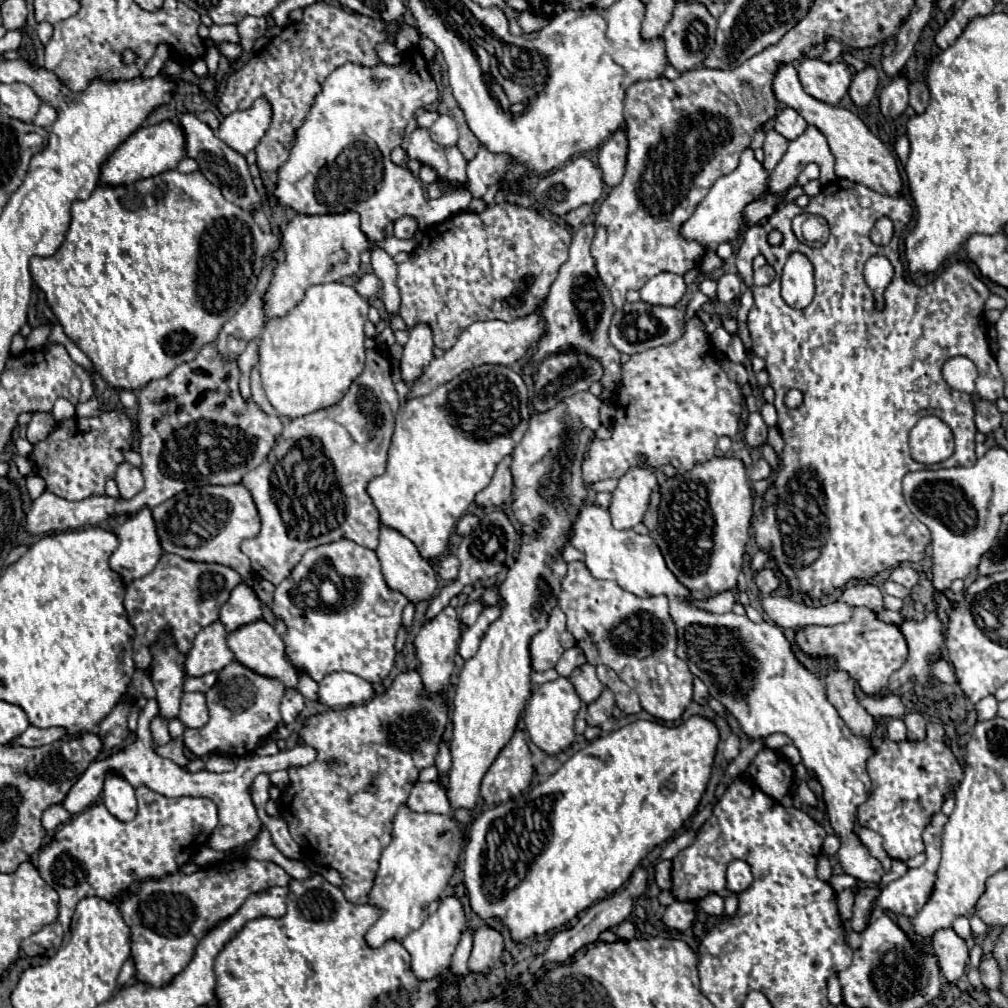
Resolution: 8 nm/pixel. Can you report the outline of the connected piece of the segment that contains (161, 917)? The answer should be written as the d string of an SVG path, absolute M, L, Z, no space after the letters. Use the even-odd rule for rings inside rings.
M250 857L230 859L228 863L212 865L192 875L178 871L164 879L142 881L136 891L118 903L120 915L130 927L130 959L136 967L136 983L166 987L188 967L200 939L220 921L234 915L250 893L288 883L290 875L282 867Z

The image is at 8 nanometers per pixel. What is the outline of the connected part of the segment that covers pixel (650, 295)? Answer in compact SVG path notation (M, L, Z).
M660 273L640 289L640 299L650 305L676 305L686 291L682 275Z

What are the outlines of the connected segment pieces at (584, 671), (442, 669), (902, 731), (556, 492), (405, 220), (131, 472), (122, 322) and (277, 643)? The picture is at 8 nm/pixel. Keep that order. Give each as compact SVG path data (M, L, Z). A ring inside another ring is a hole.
M582 665L582 667L578 667L572 675L570 675L570 681L572 681L572 685L574 685L574 689L576 689L576 693L578 693L578 697L586 703L586 705L590 705L594 699L598 699L598 695L602 693L602 683L598 681L598 677L596 677L596 669L594 669L594 665Z
M446 607L436 619L426 621L416 635L416 655L420 659L420 677L424 681L426 693L438 693L442 695L450 687L450 677L454 671L454 657L458 651L458 639L460 639L460 621L454 607Z
M890 719L888 737L892 741L906 741L906 725L904 725L902 719Z
M580 391L568 399L564 399L560 405L550 409L548 413L534 415L530 419L530 427L524 435L524 439L516 445L512 451L512 475L514 475L514 503L512 513L522 523L522 545L520 553L516 557L516 565L508 571L506 579L500 583L498 593L504 601L502 617L486 629L480 641L478 653L464 663L460 681L456 685L456 697L454 697L454 715L452 715L452 741L450 741L450 753L452 753L452 767L448 771L448 783L444 785L450 807L454 811L458 809L474 809L480 801L480 783L502 747L510 741L510 737L516 731L518 717L530 699L530 673L532 673L532 661L528 643L530 639L546 627L548 613L556 605L558 591L560 591L560 579L566 575L566 563L560 557L560 547L568 543L568 531L580 511L580 507L586 501L586 487L582 481L582 459L588 451L588 443L594 437L594 431L600 427L598 409L602 401L594 397L590 391ZM546 515L548 523L546 527L538 525L538 517Z
M402 217L394 223L394 237L412 239L414 233L416 233L416 221L412 217Z
M122 463L118 465L118 471L116 471L116 485L122 499L132 499L134 495L138 495L138 491L142 491L144 477L140 469L132 467L130 463Z
M172 169L172 171L160 173L150 179L140 179L132 185L120 185L120 187L98 185L86 201L74 201L72 203L72 223L70 223L64 243L52 257L32 257L30 275L32 275L34 283L38 285L38 289L44 293L46 303L52 309L56 321L62 325L66 337L70 341L74 341L74 345L90 357L94 371L108 383L108 389L134 391L154 379L166 377L180 363L194 359L204 345L214 343L222 325L226 321L230 321L238 313L238 307L254 293L258 275L262 273L262 267L266 265L268 257L278 259L278 255L282 255L278 235L272 231L268 231L268 233L262 231L248 211L226 201L224 195L218 191L218 187L214 187L200 171L184 175L184 173L178 173L176 169Z
M254 621L254 623L244 625L244 627L236 629L234 633L230 633L228 647L234 653L234 659L238 663L242 663L244 667L250 667L250 671L254 671L258 675L266 675L270 679L278 679L278 681L282 681L282 685L286 689L298 691L298 671L290 665L288 657L284 653L284 643L282 643L280 635L266 621Z

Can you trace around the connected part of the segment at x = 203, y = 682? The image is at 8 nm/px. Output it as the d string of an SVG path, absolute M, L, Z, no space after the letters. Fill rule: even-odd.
M208 673L208 675L202 675L202 677L190 677L184 683L184 691L206 693L216 683L216 679L218 679L218 673Z

